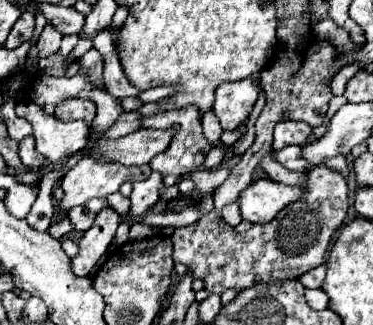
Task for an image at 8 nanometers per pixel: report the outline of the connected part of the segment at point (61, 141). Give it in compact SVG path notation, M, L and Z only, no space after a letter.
M20 102L16 106L16 114L26 118L34 128L36 150L46 156L52 164L62 162L74 152L82 150L88 142L88 124L78 122L60 122L54 116L46 116L40 106L34 102Z

